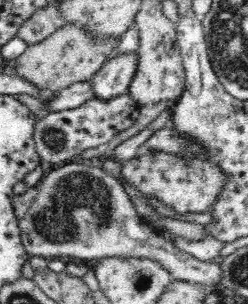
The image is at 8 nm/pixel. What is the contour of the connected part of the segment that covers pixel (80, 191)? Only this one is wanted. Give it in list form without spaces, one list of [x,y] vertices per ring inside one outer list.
[[[63,163],[54,166],[46,177],[36,184],[38,193],[28,208],[27,214],[19,221],[20,239],[24,250],[30,257],[57,257],[59,255],[78,258],[80,260],[95,260],[105,257],[140,258],[158,262],[166,268],[174,281],[185,281],[214,288],[220,276],[220,266],[210,261],[200,261],[191,253],[180,251],[168,239],[156,235],[154,228],[136,214],[132,201],[124,191],[124,186],[116,178],[110,176],[102,168],[90,167],[84,164]]]

